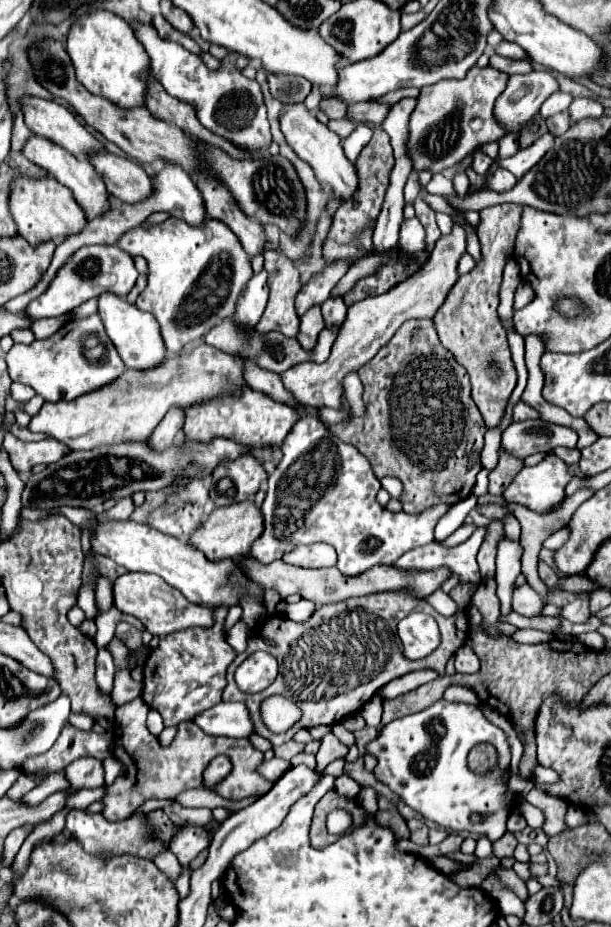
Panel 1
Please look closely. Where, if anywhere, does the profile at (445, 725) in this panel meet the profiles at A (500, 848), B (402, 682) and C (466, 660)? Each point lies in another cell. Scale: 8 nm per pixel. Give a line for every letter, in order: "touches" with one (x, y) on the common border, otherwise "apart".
A: touches (500, 837)
B: apart
C: apart

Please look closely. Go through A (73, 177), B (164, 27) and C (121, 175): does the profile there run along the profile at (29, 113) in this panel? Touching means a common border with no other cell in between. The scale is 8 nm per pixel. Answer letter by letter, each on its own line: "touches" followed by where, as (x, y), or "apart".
A: touches (60, 145)
B: apart
C: touches (94, 152)

